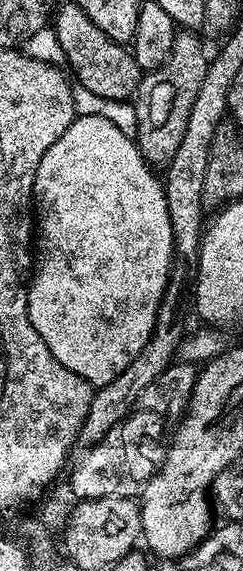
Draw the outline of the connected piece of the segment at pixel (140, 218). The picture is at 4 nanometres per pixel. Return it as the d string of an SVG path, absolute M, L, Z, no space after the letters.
M94 115L75 116L74 122L44 151L44 159L40 159L40 167L36 167L34 180L33 212L36 214L36 264L32 269L32 276L26 290L26 306L28 319L32 327L36 327L36 335L44 339L48 351L61 365L68 367L76 375L85 379L91 387L112 383L140 355L140 351L148 343L152 335L152 327L156 323L158 308L170 282L170 263L174 259L174 240L172 239L172 225L168 223L168 203L166 193L162 189L162 181L154 178L155 170L147 165L138 150L135 140L122 133L118 127L108 120Z

